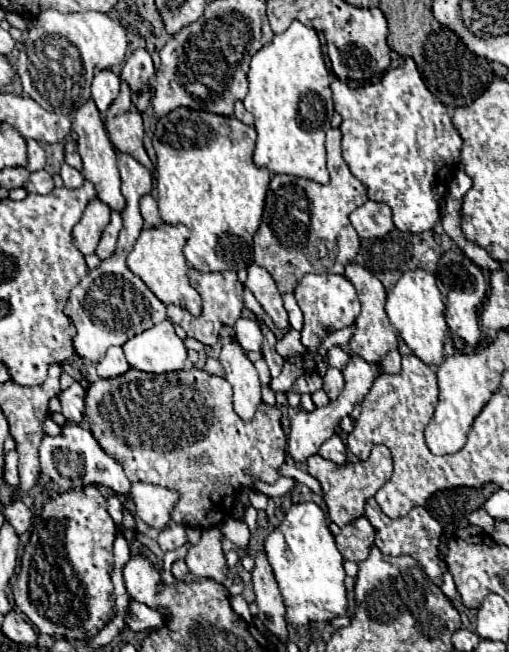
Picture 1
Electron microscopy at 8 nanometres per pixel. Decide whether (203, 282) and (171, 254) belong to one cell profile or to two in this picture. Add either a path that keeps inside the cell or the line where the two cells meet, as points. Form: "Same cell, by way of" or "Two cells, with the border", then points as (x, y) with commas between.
Two cells, with the border (202, 310), (201, 295), (194, 289), (193, 284), (189, 280), (188, 273), (191, 268)

